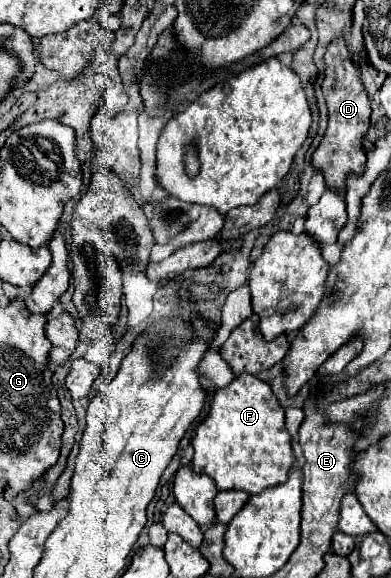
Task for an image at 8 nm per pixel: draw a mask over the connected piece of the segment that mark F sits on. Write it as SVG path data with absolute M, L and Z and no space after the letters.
M248 373L238 375L228 387L216 391L208 417L194 431L192 445L194 445L192 469L196 473L204 473L212 477L220 491L242 489L250 495L258 495L264 489L284 483L286 477L290 475L290 469L296 465L296 457L292 451L292 437L286 429L284 409L280 407L270 385L262 381L260 377L248 375Z

